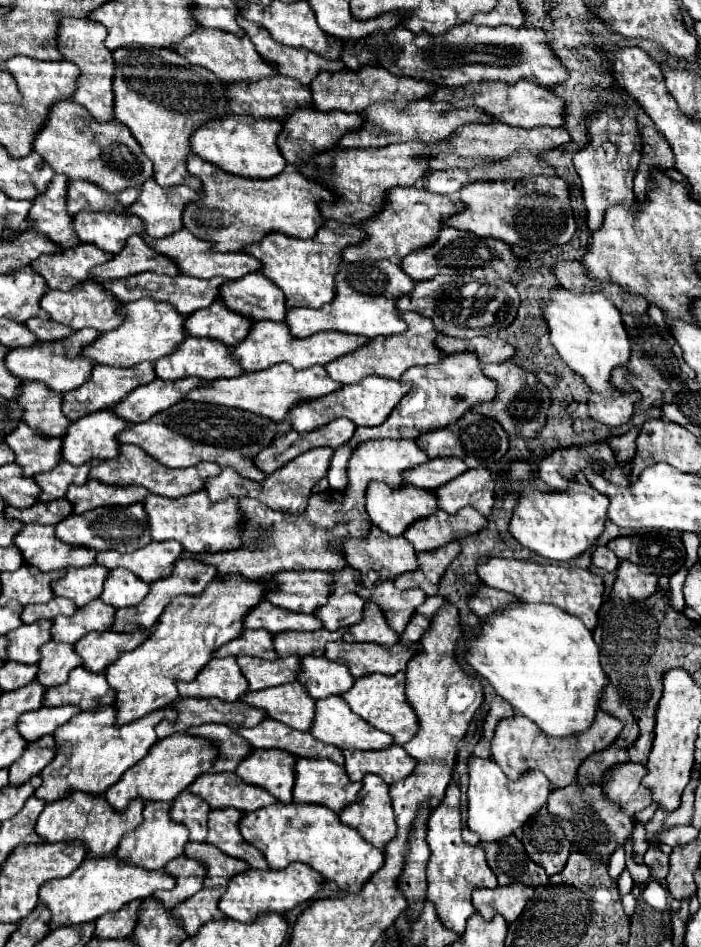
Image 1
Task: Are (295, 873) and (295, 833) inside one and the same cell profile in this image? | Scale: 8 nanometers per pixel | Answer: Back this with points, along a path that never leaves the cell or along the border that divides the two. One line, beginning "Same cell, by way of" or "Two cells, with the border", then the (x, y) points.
Two cells, with the border (269, 869), (283, 870), (291, 863), (302, 862), (302, 864), (307, 864), (316, 872), (322, 874), (326, 880)

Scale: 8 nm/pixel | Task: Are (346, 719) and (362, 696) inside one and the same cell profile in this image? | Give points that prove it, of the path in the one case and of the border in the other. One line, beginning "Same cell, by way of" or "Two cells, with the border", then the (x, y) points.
Two cells, with the border (342, 697), (347, 702), (350, 710), (360, 718), (363, 718), (363, 721), (371, 724), (375, 729), (390, 734), (394, 739), (395, 745)

